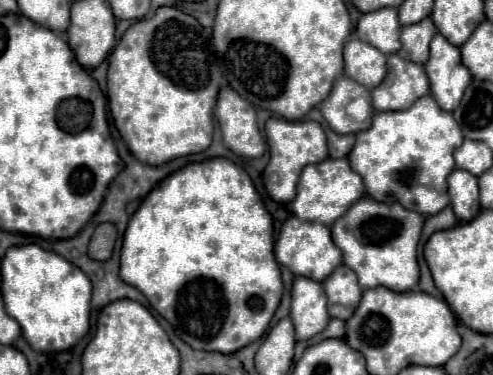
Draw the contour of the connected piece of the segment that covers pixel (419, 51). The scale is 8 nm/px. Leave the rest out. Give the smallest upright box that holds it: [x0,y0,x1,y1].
[403,17,437,63]

